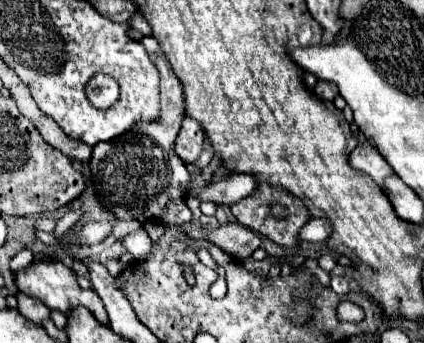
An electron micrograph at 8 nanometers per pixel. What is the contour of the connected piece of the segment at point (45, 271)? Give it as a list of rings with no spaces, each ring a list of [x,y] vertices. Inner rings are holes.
[[[56,261],[56,263],[34,263],[34,265],[26,267],[24,271],[18,271],[16,285],[22,293],[42,301],[50,311],[60,311],[60,313],[68,315],[74,307],[86,307],[98,321],[102,321],[102,325],[106,325],[106,327],[110,325],[102,299],[92,289],[82,289],[76,281],[76,273],[60,261]]]

